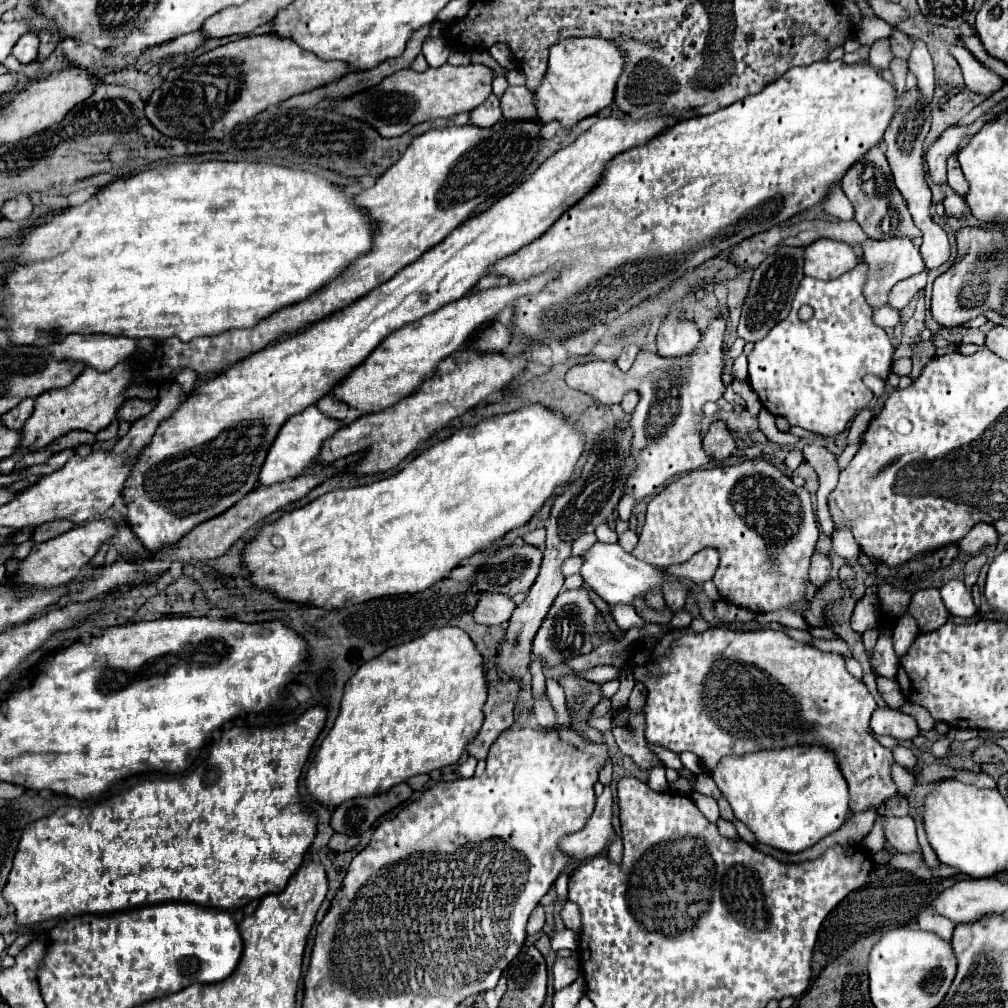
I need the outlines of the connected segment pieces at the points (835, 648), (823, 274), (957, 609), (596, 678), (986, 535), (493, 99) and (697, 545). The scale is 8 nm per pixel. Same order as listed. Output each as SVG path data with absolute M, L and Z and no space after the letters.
M813 640L811 644L819 650L825 650L825 652L839 652L843 656L851 656L849 644L843 640Z
M817 240L805 248L805 276L833 280L859 264L851 246L837 240Z
M951 580L945 586L941 586L939 590L941 590L941 598L943 598L943 604L949 610L949 614L965 616L965 618L971 618L975 614L973 598L963 582Z
M601 665L593 669L583 671L578 676L582 679L586 679L592 682L604 683L618 678L619 671L613 666Z
M979 522L975 524L969 534L959 542L959 552L967 554L967 556L973 556L977 552L981 552L985 546L995 546L997 544L997 532L993 532L993 526L991 524L985 524L985 522Z
M491 94L481 106L477 106L471 112L471 124L483 126L483 128L493 126L499 120L501 120L501 106L499 106L499 98L495 94Z
M761 458L743 460L733 466L695 470L671 482L647 504L647 520L631 554L653 566L669 568L691 559L702 547L713 546L721 556L721 566L713 576L713 584L729 604L755 614L789 610L803 616L811 608L805 588L809 584L809 564L817 536L819 528L809 492L805 488L797 488L787 474Z

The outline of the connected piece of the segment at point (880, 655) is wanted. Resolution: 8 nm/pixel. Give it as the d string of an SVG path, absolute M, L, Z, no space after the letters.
M879 636L877 640L877 646L873 650L873 666L877 670L879 676L887 676L891 680L897 678L897 656L893 652L893 644L891 644L891 638L889 636Z

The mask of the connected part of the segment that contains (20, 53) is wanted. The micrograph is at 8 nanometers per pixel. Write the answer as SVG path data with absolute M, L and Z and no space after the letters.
M27 32L25 36L21 36L17 40L17 44L13 46L13 56L21 62L21 64L29 64L35 60L37 56L37 48L39 48L39 38L33 32Z

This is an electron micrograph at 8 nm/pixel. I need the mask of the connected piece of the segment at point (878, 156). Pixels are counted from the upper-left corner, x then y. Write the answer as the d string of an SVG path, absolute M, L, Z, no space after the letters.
M877 146L871 152L867 152L841 180L841 188L845 196L855 206L855 220L863 228L863 232L873 240L887 240L893 236L909 236L915 246L921 244L921 232L915 228L909 208L905 204L905 198L895 186L895 180L891 176L891 168L885 158L885 148Z

